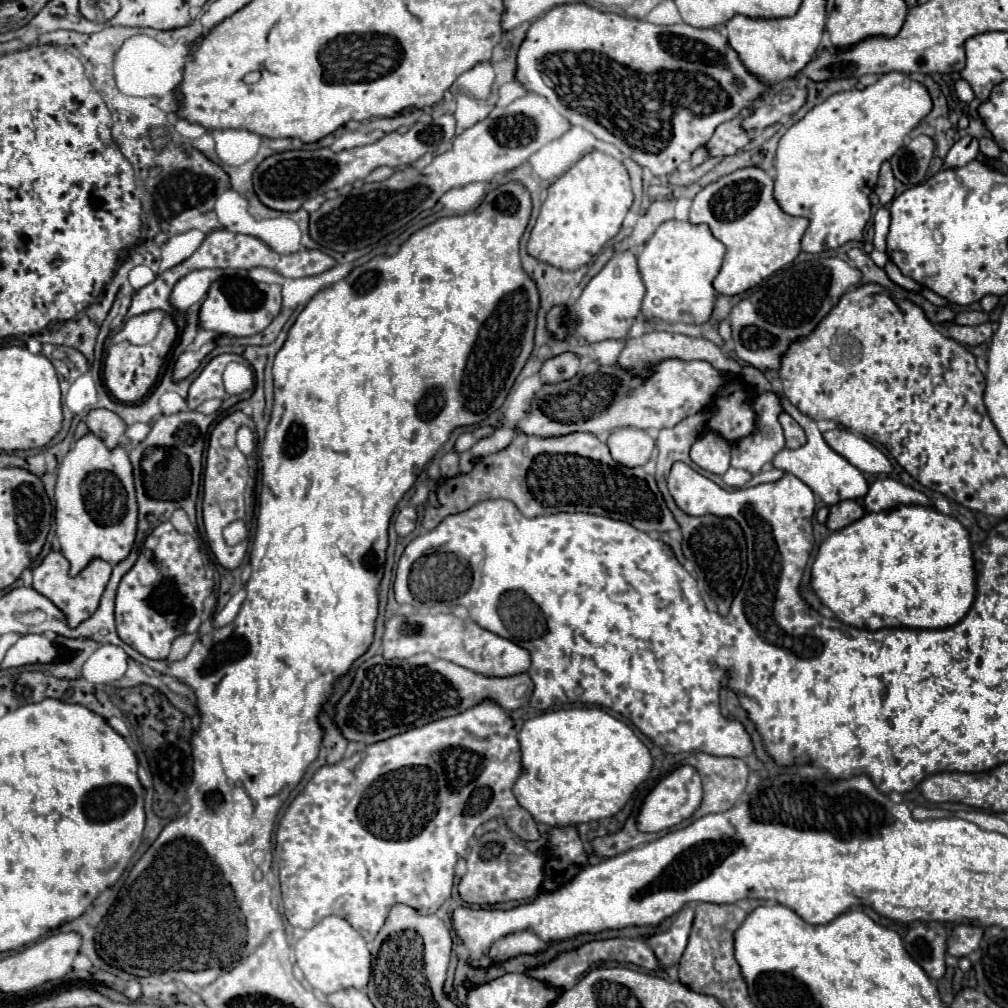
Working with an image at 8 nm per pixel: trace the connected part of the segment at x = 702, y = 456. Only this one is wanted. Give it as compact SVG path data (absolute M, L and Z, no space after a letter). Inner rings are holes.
M706 431L692 445L690 457L704 471L724 475L730 469L730 443L722 435Z

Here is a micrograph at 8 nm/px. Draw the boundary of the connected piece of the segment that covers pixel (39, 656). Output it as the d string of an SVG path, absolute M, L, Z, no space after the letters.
M24 635L16 645L12 645L2 661L2 669L22 667L30 663L50 663L58 657L58 647L54 641L42 635Z

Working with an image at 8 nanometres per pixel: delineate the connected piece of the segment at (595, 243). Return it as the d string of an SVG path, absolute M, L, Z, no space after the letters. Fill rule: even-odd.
M592 151L584 155L572 169L568 169L560 179L556 179L548 189L548 199L542 203L540 215L536 219L536 225L532 229L530 241L528 241L528 253L534 259L540 259L542 263L548 263L562 271L576 271L582 265L586 265L612 237L618 235L622 221L626 213L630 211L634 201L628 171L622 165L622 161L608 157L600 151Z

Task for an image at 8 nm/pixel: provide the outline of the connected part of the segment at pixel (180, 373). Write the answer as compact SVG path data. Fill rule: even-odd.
M212 339L212 341L208 341L206 345L202 345L198 351L186 351L186 353L182 353L182 355L178 357L176 365L174 365L174 379L180 381L180 379L188 377L192 371L196 371L196 369L200 367L202 359L204 359L214 347L216 347L216 341Z

